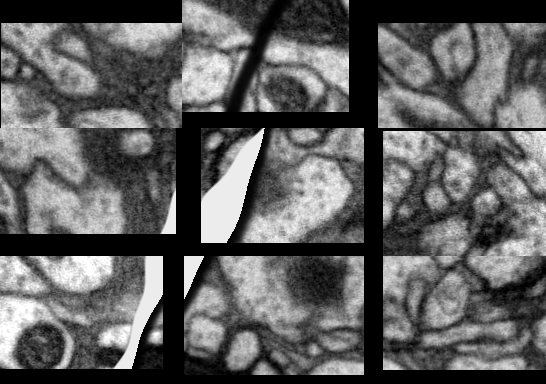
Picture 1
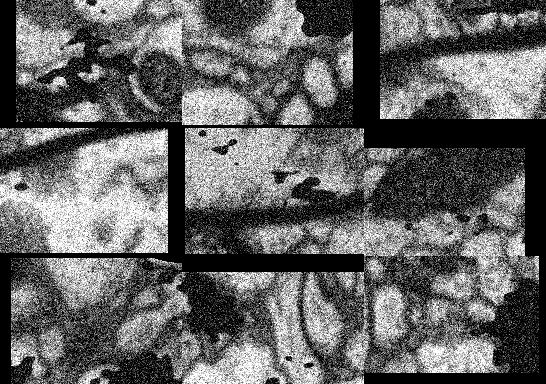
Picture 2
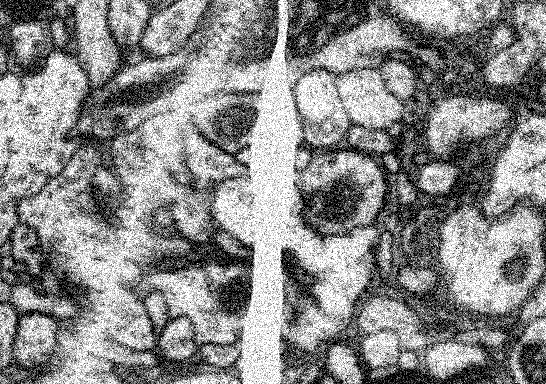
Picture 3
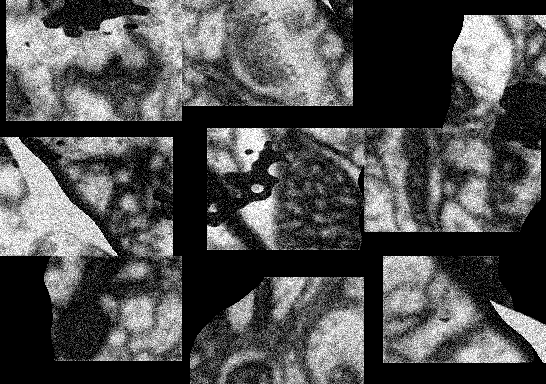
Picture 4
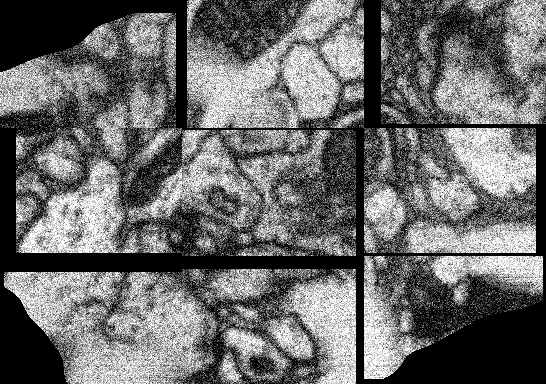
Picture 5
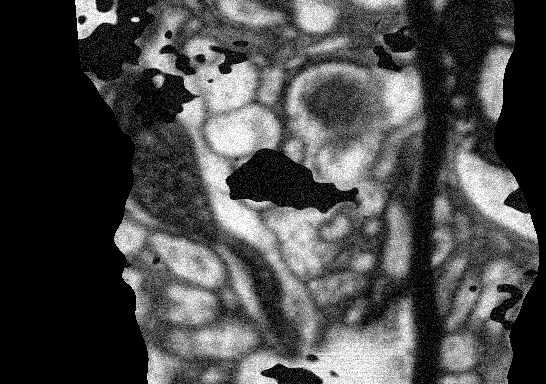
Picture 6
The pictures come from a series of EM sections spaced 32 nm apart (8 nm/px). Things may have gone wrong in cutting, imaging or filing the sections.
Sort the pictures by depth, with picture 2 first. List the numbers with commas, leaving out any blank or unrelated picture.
2, 1, 3, 6, 4, 5

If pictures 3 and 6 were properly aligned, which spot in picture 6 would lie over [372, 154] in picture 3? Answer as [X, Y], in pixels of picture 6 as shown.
[285, 80]

